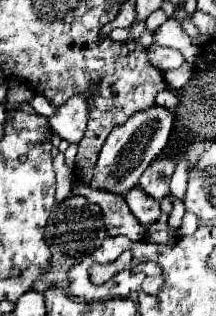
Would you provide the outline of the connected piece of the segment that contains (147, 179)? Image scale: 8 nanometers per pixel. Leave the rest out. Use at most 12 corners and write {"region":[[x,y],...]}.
{"region":[[173,159],[153,161],[139,189],[161,201],[169,195]]}

